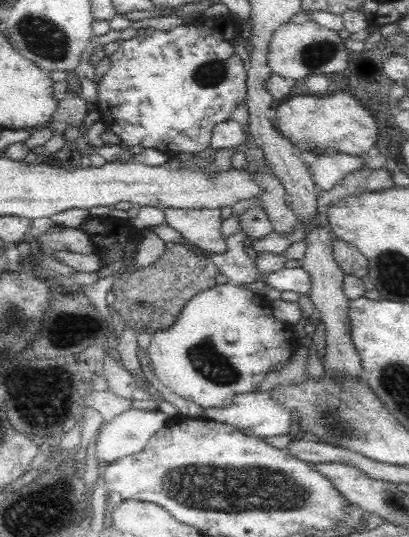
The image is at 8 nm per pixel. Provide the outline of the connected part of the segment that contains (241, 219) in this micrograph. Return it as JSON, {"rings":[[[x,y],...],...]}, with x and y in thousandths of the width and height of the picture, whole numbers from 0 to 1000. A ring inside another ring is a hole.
{"rings":[[[641,376],[606,378],[582,397],[582,434],[609,439],[619,447],[650,443],[670,430],[665,412]]]}

